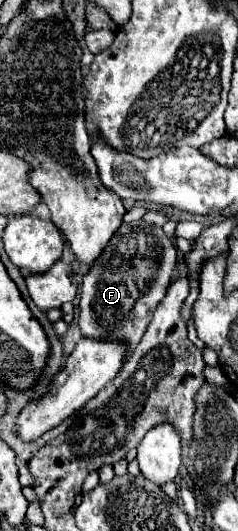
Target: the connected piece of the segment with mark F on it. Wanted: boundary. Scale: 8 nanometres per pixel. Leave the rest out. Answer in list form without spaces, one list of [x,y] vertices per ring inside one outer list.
[[[145,221],[123,223],[101,253],[103,267],[97,267],[97,259],[95,259],[93,265],[89,267],[87,275],[83,277],[81,299],[79,299],[81,335],[89,337],[89,339],[107,339],[107,341],[125,343],[125,347],[127,347],[127,355],[123,359],[123,363],[125,363],[129,359],[129,355],[133,353],[133,349],[139,345],[139,341],[153,317],[157,303],[161,303],[161,299],[165,297],[165,291],[171,283],[171,275],[175,269],[175,261],[177,261],[177,251],[161,227],[149,225]]]

